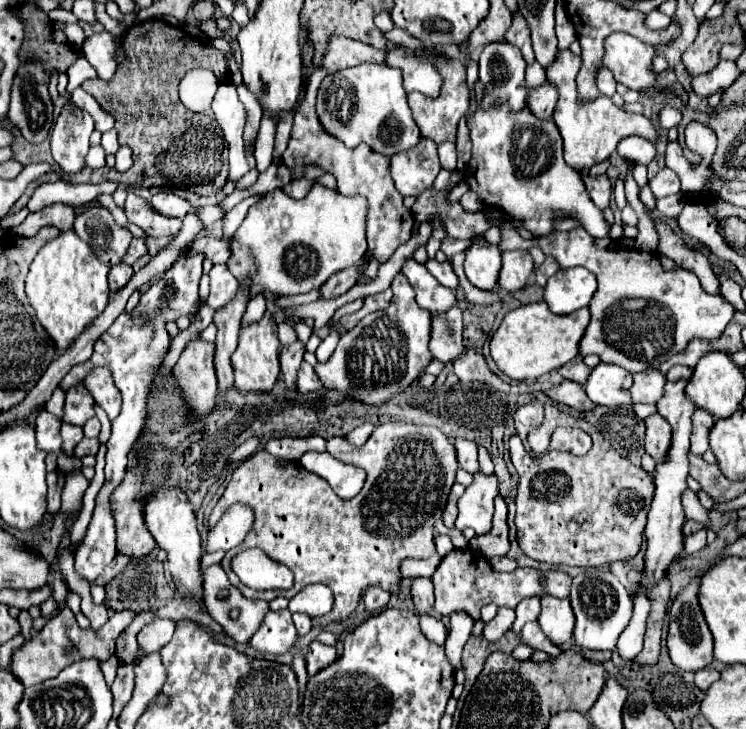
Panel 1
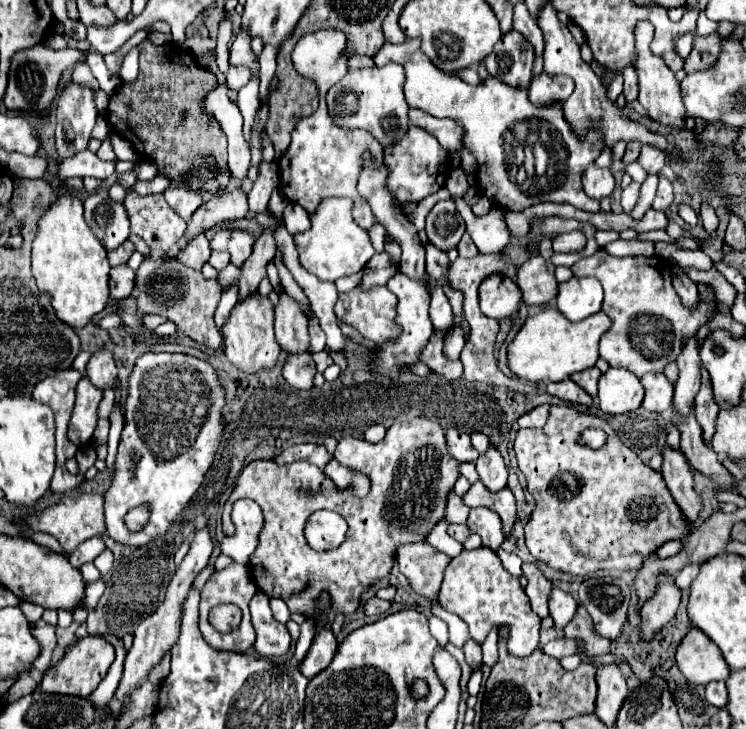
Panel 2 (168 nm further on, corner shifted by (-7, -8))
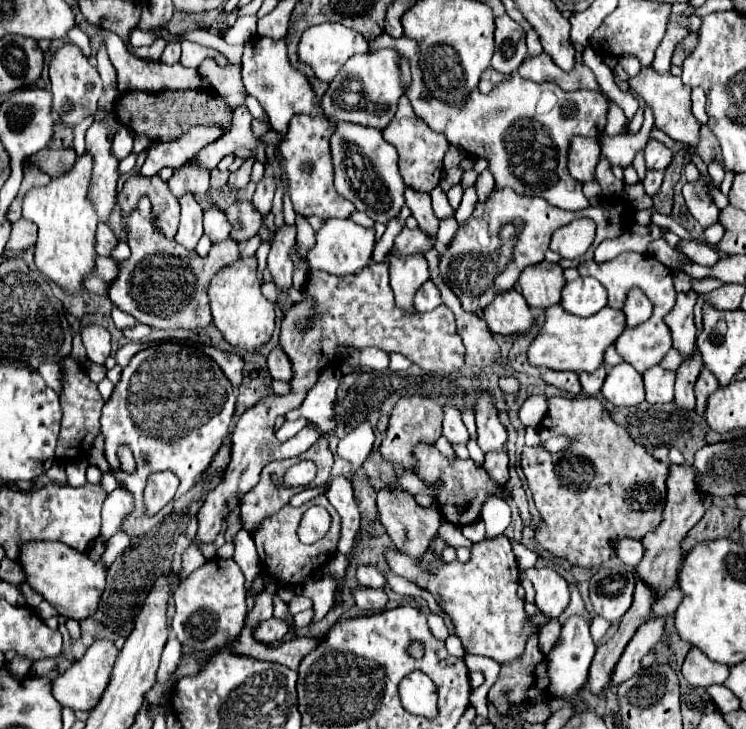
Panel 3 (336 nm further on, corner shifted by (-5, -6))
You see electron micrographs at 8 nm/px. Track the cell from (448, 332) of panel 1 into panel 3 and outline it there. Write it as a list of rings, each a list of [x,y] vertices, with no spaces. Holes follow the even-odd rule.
[[[430,280],[424,282],[414,294],[414,308],[418,312],[428,312],[428,310],[434,310],[438,304],[442,304],[438,288]]]

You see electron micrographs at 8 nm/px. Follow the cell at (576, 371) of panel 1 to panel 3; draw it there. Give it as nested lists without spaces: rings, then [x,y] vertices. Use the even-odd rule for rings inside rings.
[[[600,366],[594,372],[582,372],[580,374],[580,384],[582,384],[584,394],[586,396],[598,396],[600,388],[604,384],[604,378],[606,378],[606,368],[604,366]]]

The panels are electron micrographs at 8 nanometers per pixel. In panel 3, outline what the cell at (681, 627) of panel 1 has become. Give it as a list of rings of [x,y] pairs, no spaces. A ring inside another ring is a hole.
[[[692,648],[684,660],[682,674],[692,686],[708,688],[712,684],[724,684],[730,670],[726,664],[710,662],[710,658],[706,658],[706,654],[702,654],[698,648]]]

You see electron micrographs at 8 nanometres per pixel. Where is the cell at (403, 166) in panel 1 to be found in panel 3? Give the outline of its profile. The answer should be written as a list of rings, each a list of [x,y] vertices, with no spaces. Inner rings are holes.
[[[402,96],[398,100],[398,110],[396,116],[392,118],[390,126],[386,126],[386,130],[382,130],[382,136],[386,142],[394,144],[398,150],[398,166],[400,166],[400,174],[406,182],[406,186],[414,186],[414,190],[420,192],[430,192],[434,186],[438,186],[440,178],[442,178],[442,158],[446,154],[446,150],[450,148],[450,142],[446,140],[444,134],[438,134],[434,130],[430,130],[422,118],[418,118],[410,106],[410,100],[406,96]]]

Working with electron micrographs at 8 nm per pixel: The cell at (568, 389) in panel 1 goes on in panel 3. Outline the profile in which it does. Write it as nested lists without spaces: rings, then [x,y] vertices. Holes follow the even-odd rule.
[[[540,368],[540,376],[544,382],[560,388],[560,390],[566,390],[570,394],[582,394],[582,388],[580,388],[580,382],[578,382],[578,374],[576,372],[558,372],[558,370],[550,370],[550,368]]]

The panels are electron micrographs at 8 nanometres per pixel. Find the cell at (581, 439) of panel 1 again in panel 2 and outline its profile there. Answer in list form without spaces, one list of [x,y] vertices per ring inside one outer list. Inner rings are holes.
[[[544,404],[544,406],[538,406],[538,408],[530,410],[530,412],[526,412],[518,420],[520,428],[542,428],[546,424],[546,420],[548,420],[548,410],[550,410],[550,406]]]

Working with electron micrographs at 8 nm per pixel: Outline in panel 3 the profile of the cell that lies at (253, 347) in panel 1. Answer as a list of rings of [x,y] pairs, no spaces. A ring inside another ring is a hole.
[[[238,258],[236,262],[224,266],[214,274],[208,296],[210,296],[210,308],[212,308],[212,320],[216,328],[224,334],[224,340],[228,344],[234,344],[242,350],[254,350],[266,344],[274,332],[274,304],[266,300],[260,292],[262,282],[256,276],[258,264],[256,258]]]

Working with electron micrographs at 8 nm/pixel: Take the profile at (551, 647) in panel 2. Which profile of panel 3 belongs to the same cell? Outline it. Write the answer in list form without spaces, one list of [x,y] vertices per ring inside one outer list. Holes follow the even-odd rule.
[[[596,616],[596,618],[592,620],[592,626],[590,626],[590,632],[592,632],[594,642],[598,642],[598,640],[608,632],[608,628],[610,628],[610,626],[612,626],[612,622],[610,622],[610,620],[604,620],[604,618]]]

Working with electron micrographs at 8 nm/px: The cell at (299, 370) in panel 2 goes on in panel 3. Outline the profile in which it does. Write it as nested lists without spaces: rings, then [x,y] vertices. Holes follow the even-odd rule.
[[[276,346],[270,354],[268,354],[268,372],[274,380],[290,380],[290,360],[286,358],[286,354],[282,354],[282,348]]]

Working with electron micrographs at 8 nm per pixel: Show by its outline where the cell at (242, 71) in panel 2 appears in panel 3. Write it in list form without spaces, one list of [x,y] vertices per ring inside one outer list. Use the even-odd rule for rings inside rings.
[[[182,42],[182,58],[180,58],[180,64],[184,66],[184,68],[198,68],[200,66],[200,62],[206,58],[206,56],[212,56],[212,58],[216,58],[216,62],[228,62],[228,58],[224,56],[224,54],[220,54],[218,50],[214,50],[214,48],[206,48],[206,46],[200,46],[200,44],[196,44],[196,42]]]

